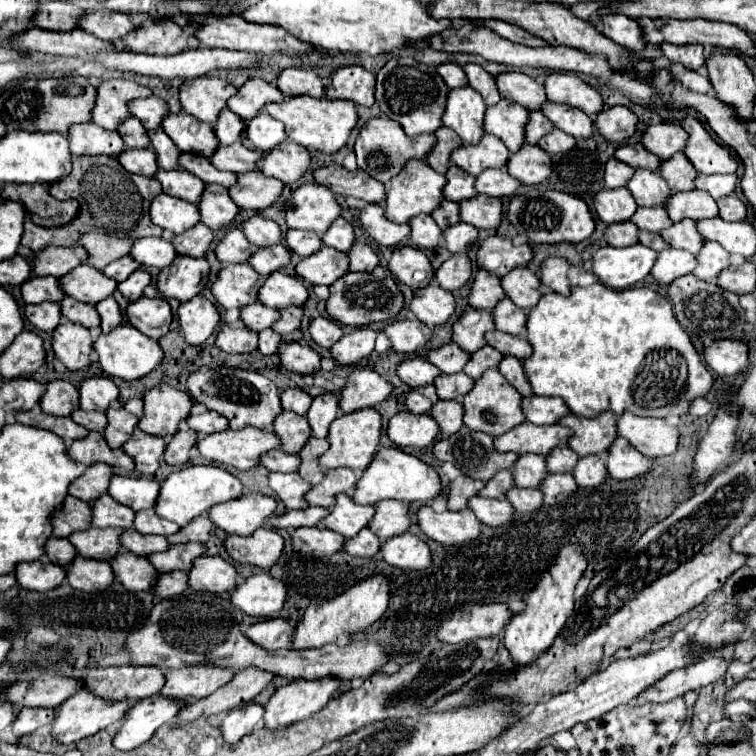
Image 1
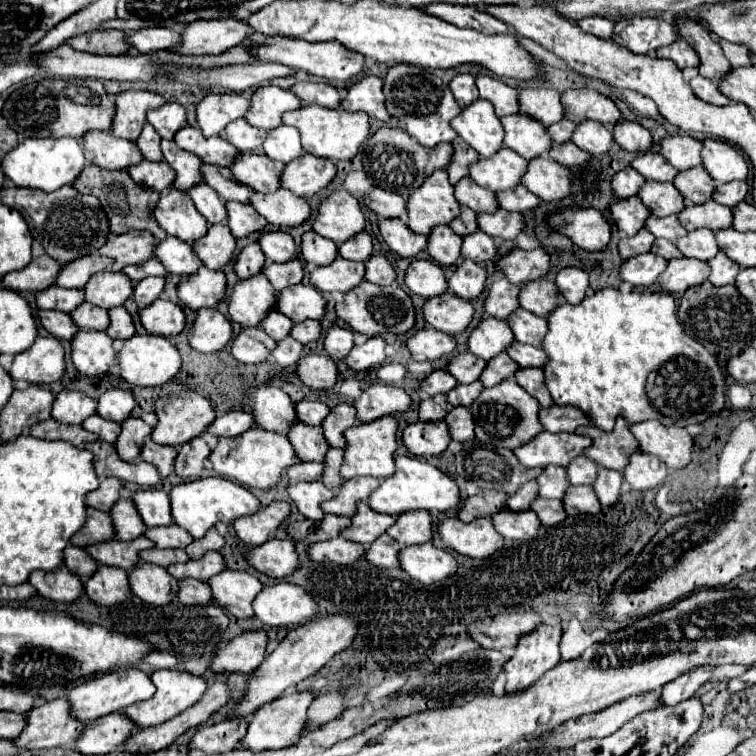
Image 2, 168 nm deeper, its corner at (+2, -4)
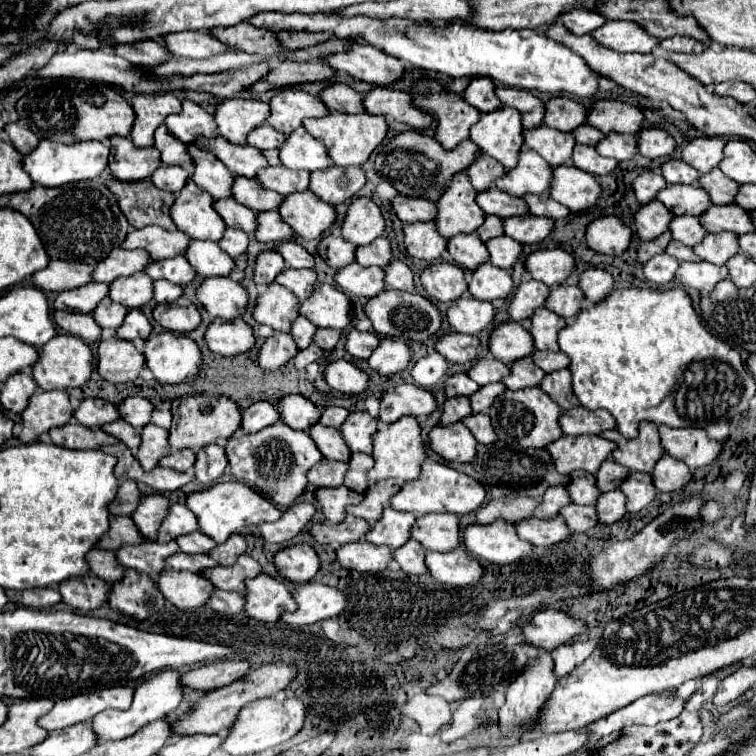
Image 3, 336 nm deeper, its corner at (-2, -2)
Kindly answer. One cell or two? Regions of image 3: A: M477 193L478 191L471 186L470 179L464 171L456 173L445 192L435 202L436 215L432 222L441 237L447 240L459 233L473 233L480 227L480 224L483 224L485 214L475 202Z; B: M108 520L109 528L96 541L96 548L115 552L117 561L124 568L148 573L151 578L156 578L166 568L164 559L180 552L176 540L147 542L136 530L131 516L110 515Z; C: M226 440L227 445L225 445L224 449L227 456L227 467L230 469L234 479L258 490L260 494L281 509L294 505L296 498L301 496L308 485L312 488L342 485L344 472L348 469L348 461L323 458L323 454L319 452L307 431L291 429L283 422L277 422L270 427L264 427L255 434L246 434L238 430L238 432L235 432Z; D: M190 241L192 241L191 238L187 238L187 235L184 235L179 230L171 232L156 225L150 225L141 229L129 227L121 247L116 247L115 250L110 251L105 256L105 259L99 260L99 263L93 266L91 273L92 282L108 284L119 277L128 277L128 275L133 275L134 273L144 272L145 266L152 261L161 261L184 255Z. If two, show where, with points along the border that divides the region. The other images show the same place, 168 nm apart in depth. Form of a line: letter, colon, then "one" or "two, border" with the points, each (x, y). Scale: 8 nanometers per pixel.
A: one
B: two, border (145, 540), (136, 544), (122, 544), (115, 551)
C: two, border (323, 458), (317, 461), (305, 473), (309, 484)
D: two, border (121, 248), (142, 248), (152, 260)

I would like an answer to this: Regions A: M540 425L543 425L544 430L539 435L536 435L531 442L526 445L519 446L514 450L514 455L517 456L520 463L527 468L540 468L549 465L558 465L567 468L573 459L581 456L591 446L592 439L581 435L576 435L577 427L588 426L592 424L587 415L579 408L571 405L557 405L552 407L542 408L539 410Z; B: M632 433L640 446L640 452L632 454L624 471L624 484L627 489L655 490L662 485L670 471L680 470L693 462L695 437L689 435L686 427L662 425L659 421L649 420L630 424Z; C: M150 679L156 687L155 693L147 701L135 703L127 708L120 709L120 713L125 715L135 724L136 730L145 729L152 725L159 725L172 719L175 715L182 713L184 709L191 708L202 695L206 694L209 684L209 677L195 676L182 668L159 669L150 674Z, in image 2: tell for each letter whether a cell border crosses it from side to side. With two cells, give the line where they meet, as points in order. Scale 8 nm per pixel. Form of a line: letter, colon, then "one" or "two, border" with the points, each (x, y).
A: two, border (544, 430), (559, 432), (574, 433)
B: two, border (640, 452), (648, 452), (655, 455), (670, 470)
C: one

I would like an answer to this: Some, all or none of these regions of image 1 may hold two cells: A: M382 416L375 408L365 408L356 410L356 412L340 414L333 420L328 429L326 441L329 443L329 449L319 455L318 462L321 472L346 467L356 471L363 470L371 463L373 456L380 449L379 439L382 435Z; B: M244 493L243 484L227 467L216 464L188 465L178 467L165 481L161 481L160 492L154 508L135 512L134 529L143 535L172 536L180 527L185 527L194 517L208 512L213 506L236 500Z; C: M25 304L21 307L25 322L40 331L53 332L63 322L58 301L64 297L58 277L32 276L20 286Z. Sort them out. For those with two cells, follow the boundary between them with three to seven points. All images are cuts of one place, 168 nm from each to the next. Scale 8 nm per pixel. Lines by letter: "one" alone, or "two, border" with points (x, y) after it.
A: one
B: two, border (154, 508), (159, 516), (171, 520), (179, 527)
C: two, border (57, 302), (44, 300), (27, 304)

